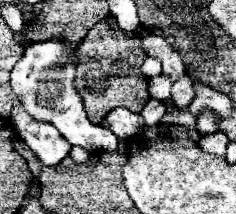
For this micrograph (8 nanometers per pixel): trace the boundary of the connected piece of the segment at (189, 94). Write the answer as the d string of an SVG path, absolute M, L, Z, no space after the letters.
M184 76L184 78L178 78L178 80L174 82L174 86L172 86L172 96L170 96L170 98L174 100L174 104L176 104L178 108L188 110L190 102L194 100L194 94L196 94L194 82Z

